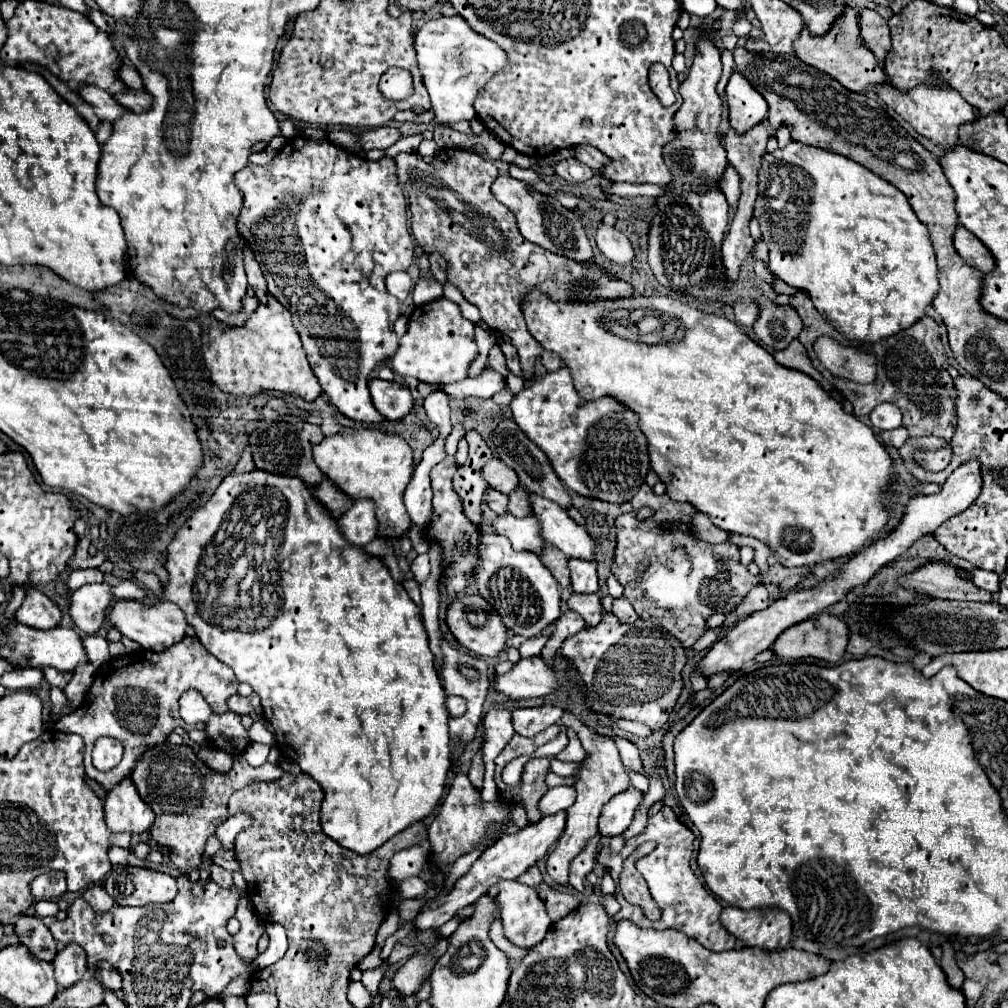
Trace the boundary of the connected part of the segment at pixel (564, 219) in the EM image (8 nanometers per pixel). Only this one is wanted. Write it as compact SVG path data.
M498 176L496 182L492 184L492 192L516 216L518 228L528 242L534 242L540 248L546 248L558 256L576 260L578 264L586 264L586 266L594 264L594 250L586 236L584 222L578 212L566 210L556 198L544 196L544 194L536 192L530 184L520 182L512 176Z

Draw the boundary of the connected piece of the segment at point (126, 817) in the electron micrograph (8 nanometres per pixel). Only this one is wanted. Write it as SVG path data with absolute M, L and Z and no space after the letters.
M124 780L106 794L104 812L110 832L142 834L154 822L154 812L142 802L132 780Z

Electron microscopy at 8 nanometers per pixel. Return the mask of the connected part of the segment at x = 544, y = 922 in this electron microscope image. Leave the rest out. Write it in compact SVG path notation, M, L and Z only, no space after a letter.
M498 882L498 896L496 902L500 906L500 920L504 924L504 936L520 946L520 948L534 948L536 944L540 944L550 928L550 918L546 914L546 908L542 904L542 900L538 898L536 890L530 886L524 886L520 882Z

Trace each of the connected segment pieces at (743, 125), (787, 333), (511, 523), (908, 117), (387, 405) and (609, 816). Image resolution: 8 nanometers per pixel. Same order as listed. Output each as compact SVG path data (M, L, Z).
M732 72L728 86L726 86L726 102L728 102L728 120L730 130L736 134L748 132L754 124L766 120L768 104L766 100L754 90L754 86L740 76L740 72Z
M758 296L756 300L762 308L762 314L754 324L756 338L774 352L788 348L788 344L796 340L802 330L802 320L798 312L790 306L776 306L764 296Z
M512 514L498 516L492 522L492 528L496 534L506 536L514 550L530 550L536 554L540 554L542 550L544 540L540 536L538 520L534 516L524 516L524 518L516 518Z
M938 82L934 84L920 84L908 92L894 90L894 86L884 84L876 90L876 94L892 108L896 110L920 136L932 140L936 146L942 146L946 150L952 150L958 144L958 128L962 124L974 122L978 118L976 110L958 94L950 92L950 88L942 86Z
M372 378L368 382L370 394L372 394L372 402L376 406L376 410L386 416L388 420L402 420L410 414L414 400L410 390L406 388L406 384L402 382L386 382L380 378Z
M628 788L626 792L614 796L608 800L608 804L602 808L600 818L598 818L598 832L604 838L612 838L622 834L634 816L634 810L638 808L640 800L642 800L642 792L638 792L636 788Z

